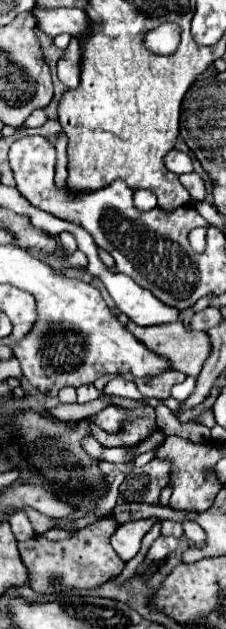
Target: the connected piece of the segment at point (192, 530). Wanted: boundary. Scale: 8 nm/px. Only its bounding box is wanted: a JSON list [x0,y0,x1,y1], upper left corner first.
[183,521,207,545]

